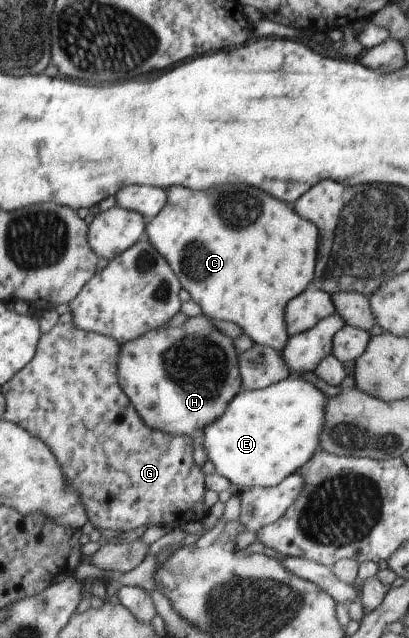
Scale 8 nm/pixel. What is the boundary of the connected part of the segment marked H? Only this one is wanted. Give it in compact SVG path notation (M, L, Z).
M205 315L189 318L180 327L165 326L121 345L118 356L118 383L143 422L174 436L202 439L202 430L226 411L231 399L240 391L239 355L233 341L224 337Z

